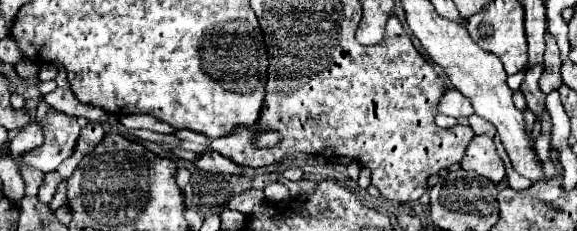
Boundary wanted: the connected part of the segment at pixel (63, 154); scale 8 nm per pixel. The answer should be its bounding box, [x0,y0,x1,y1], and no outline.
[16,101,81,173]

